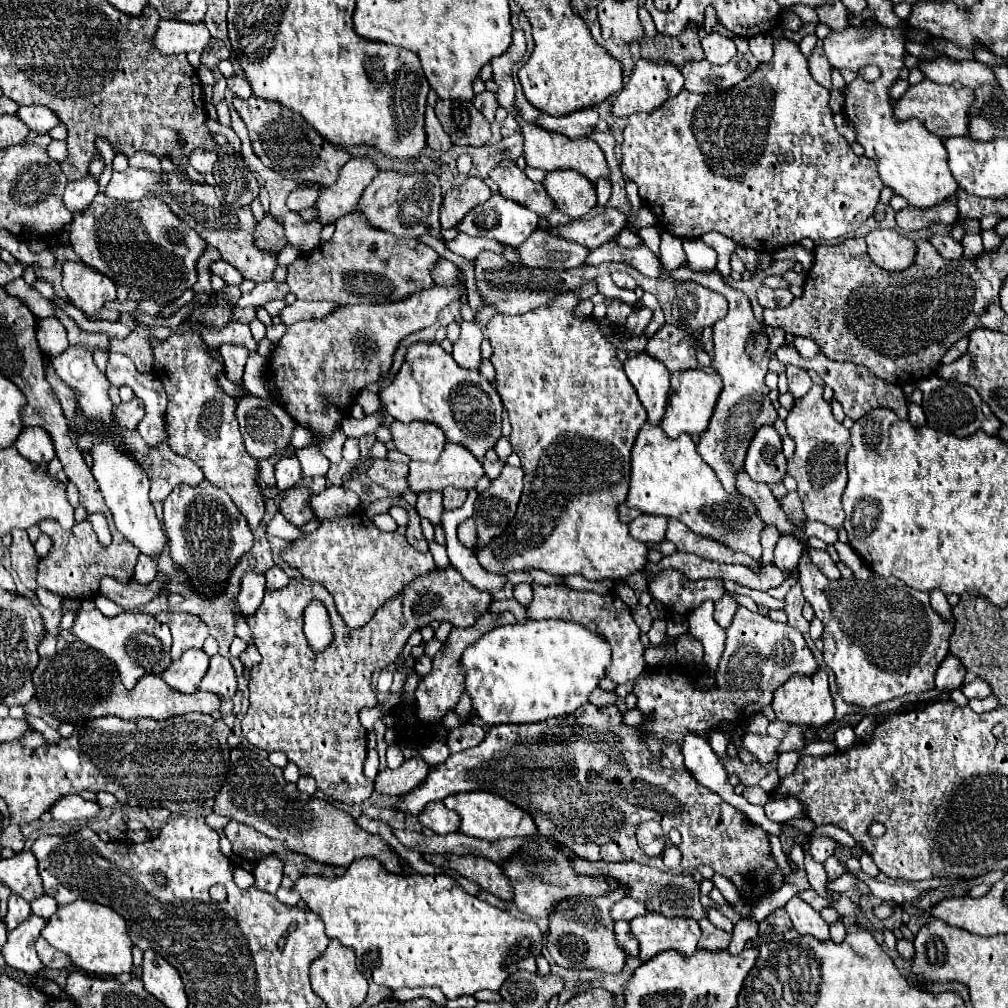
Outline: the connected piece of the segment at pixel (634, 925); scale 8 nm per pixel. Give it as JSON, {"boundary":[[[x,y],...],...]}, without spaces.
{"boundary":[[[647,913],[631,921],[631,933],[639,941],[639,957],[649,961],[661,951],[673,949],[683,955],[691,955],[697,949],[701,937],[699,923],[681,917],[661,917],[659,913]]]}

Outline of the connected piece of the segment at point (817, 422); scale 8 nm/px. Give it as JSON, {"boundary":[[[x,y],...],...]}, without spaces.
{"boundary":[[[813,385],[811,391],[797,399],[789,417],[785,419],[787,433],[795,441],[797,449],[791,459],[787,459],[787,473],[797,481],[797,493],[803,503],[803,511],[809,521],[821,521],[835,529],[843,527],[843,507],[841,495],[847,485],[847,469],[845,457],[851,447],[849,431],[835,421],[831,413],[831,405],[823,399],[823,387]]]}

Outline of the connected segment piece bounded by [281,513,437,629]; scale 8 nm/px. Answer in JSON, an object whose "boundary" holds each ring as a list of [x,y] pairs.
{"boundary":[[[365,513],[321,519],[313,533],[283,549],[281,559],[295,567],[305,579],[325,585],[335,599],[337,613],[349,629],[361,629],[385,601],[397,597],[413,579],[423,577],[437,567],[433,565],[429,551],[419,553],[399,533],[375,529],[373,519]]]}

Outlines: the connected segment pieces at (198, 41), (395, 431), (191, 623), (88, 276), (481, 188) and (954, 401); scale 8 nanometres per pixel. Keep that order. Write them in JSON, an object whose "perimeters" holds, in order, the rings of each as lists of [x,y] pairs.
{"perimeters":[[[[161,19],[151,43],[163,55],[189,53],[189,51],[197,51],[201,55],[201,53],[205,53],[209,39],[211,39],[211,35],[209,35],[209,29],[205,27],[205,23],[189,25],[183,21]]],[[[401,421],[391,423],[391,435],[395,449],[405,453],[409,459],[435,463],[445,447],[445,435],[437,425],[429,425],[423,421],[413,421],[409,425]]],[[[163,611],[163,613],[157,613],[155,619],[159,623],[169,625],[171,629],[171,635],[173,635],[171,659],[179,659],[187,649],[193,649],[193,647],[201,649],[203,641],[209,635],[209,627],[197,615]]],[[[75,261],[63,263],[63,289],[85,315],[99,313],[107,301],[115,299],[115,285],[109,277]]],[[[467,177],[461,185],[451,187],[443,195],[441,227],[443,229],[455,227],[457,221],[461,221],[461,217],[465,217],[465,213],[469,213],[473,207],[483,203],[485,197],[487,197],[487,185],[483,183],[483,179],[477,177]]],[[[931,375],[925,381],[919,381],[917,387],[923,391],[923,411],[927,417],[927,425],[939,433],[949,433],[955,437],[967,437],[975,431],[985,431],[987,435],[997,435],[1001,429],[1001,421],[993,415],[989,405],[981,401],[979,393],[971,385],[963,385],[957,381],[947,381],[939,375]]]]}

